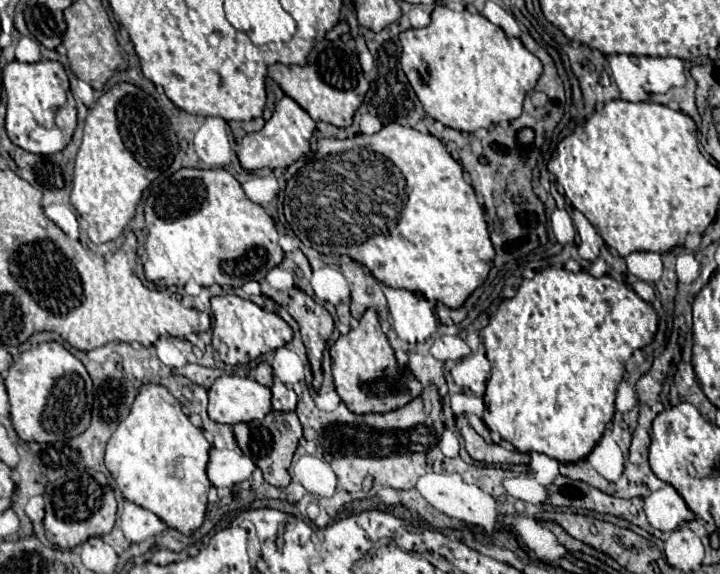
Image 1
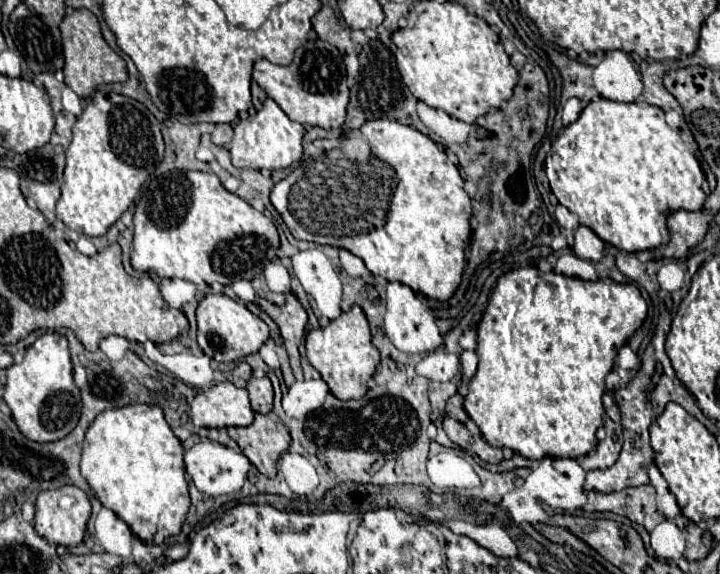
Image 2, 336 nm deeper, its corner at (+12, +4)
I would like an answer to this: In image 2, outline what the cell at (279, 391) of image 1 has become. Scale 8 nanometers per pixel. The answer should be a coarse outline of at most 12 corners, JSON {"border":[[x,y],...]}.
{"border":[[268,377],[248,381],[256,413],[272,411],[272,383]]}

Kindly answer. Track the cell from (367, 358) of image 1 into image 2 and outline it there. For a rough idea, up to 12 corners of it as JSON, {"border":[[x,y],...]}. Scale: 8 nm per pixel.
{"border":[[358,305],[308,331],[306,357],[342,401],[380,363]]}

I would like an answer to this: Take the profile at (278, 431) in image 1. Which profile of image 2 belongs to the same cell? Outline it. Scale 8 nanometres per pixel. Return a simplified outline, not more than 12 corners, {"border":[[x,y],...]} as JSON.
{"border":[[276,413],[228,427],[250,463],[276,477],[290,435]]}

